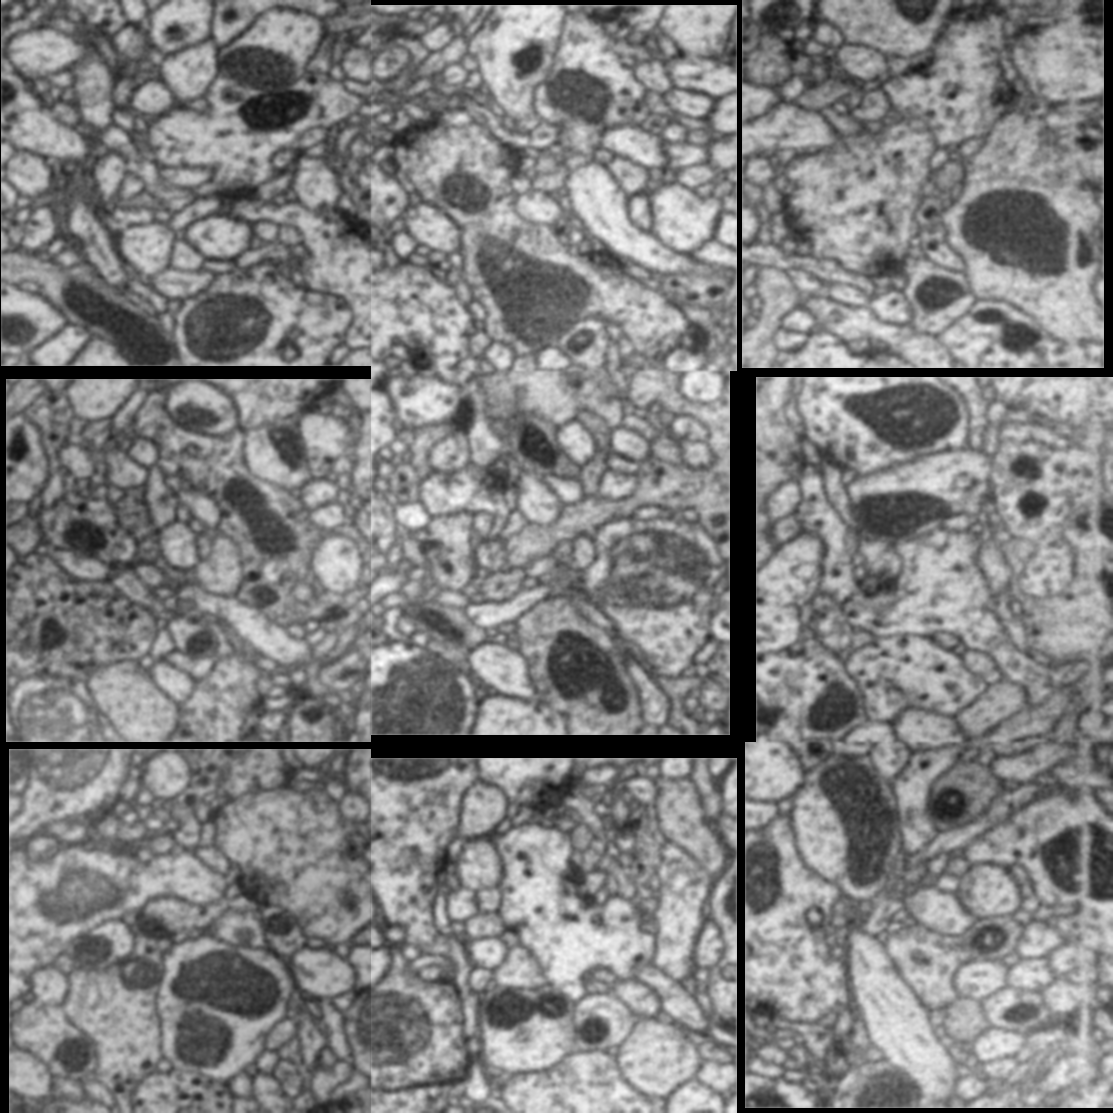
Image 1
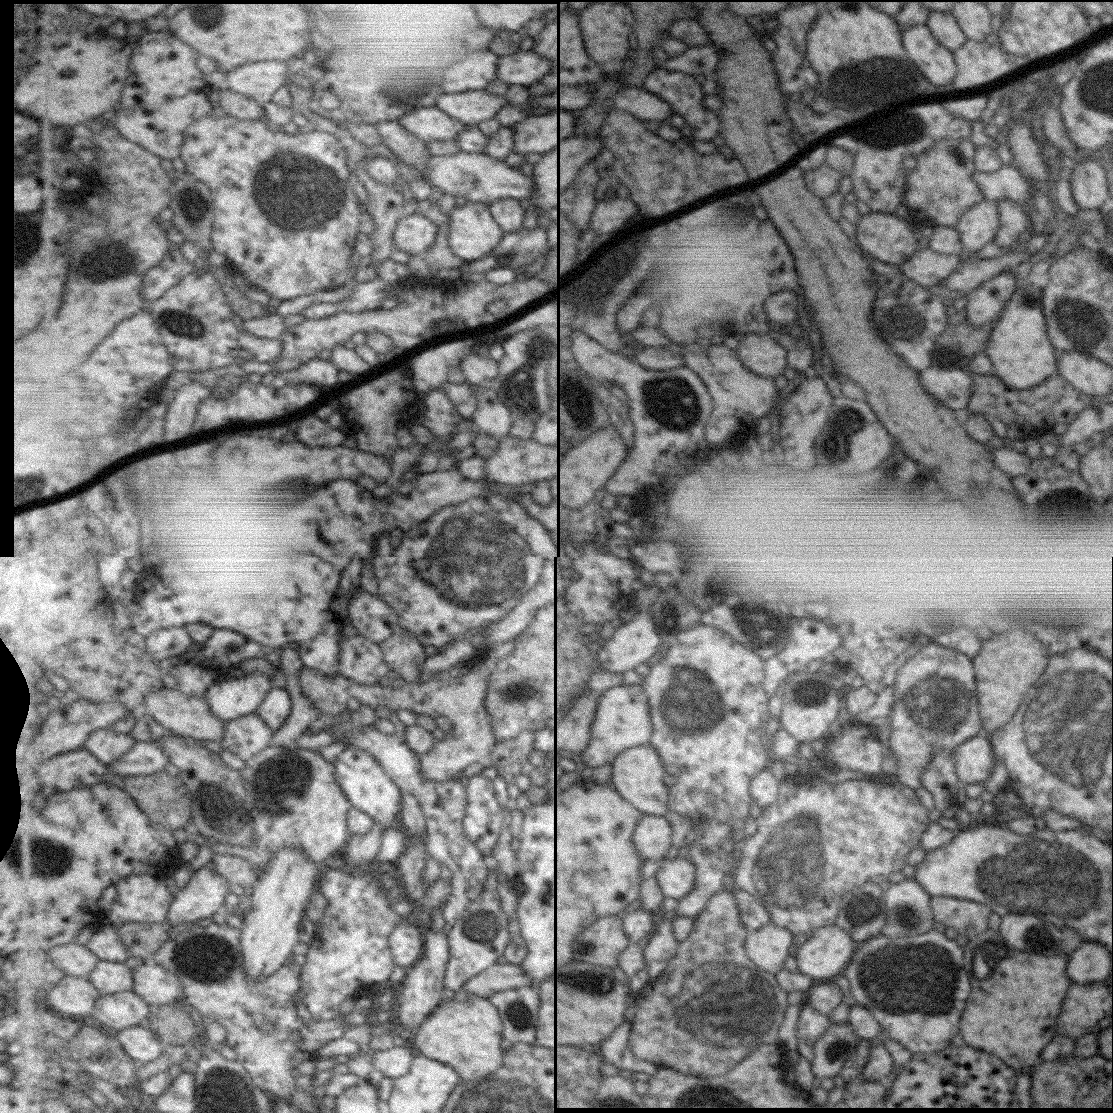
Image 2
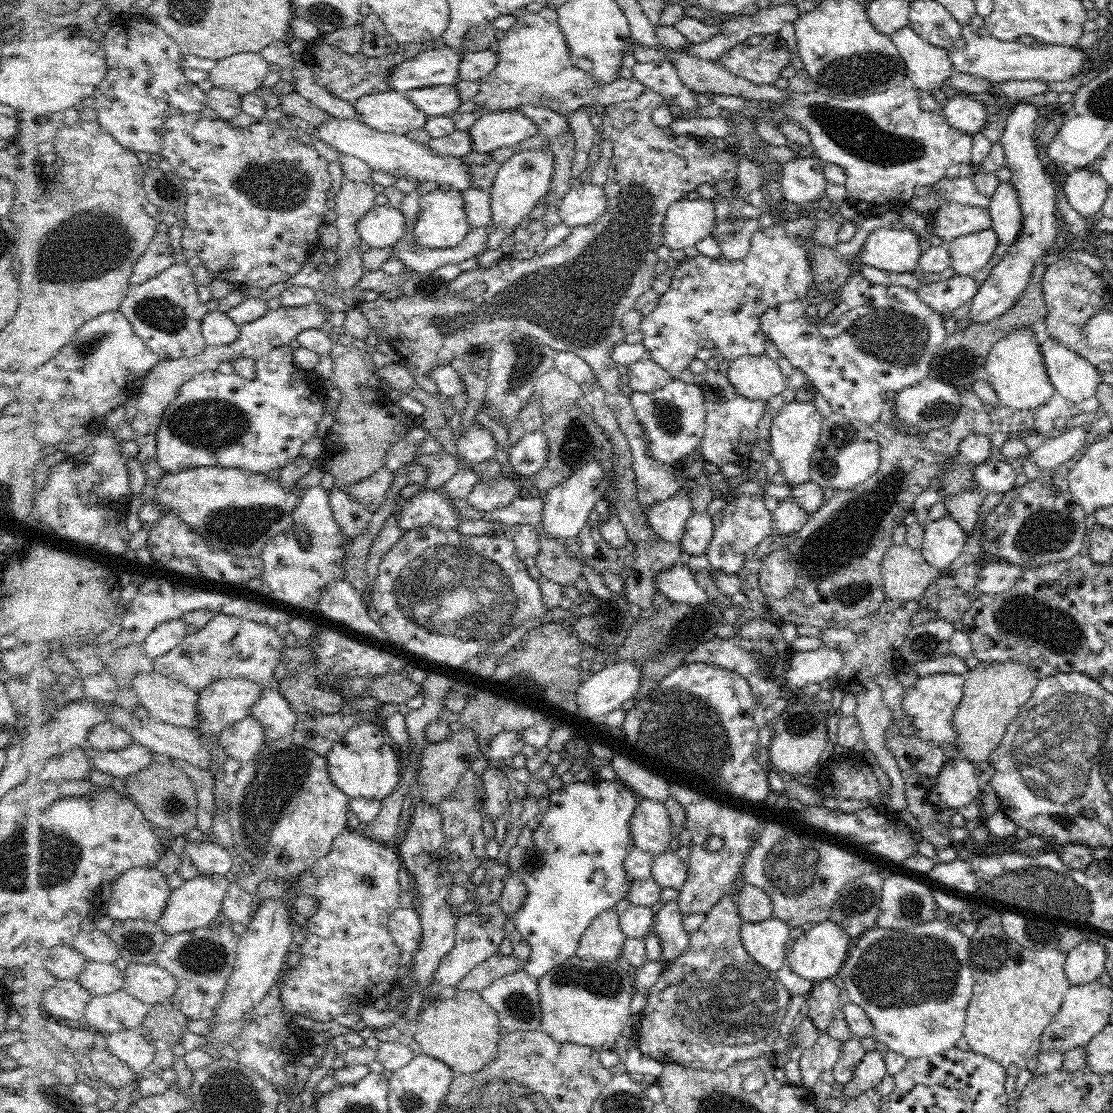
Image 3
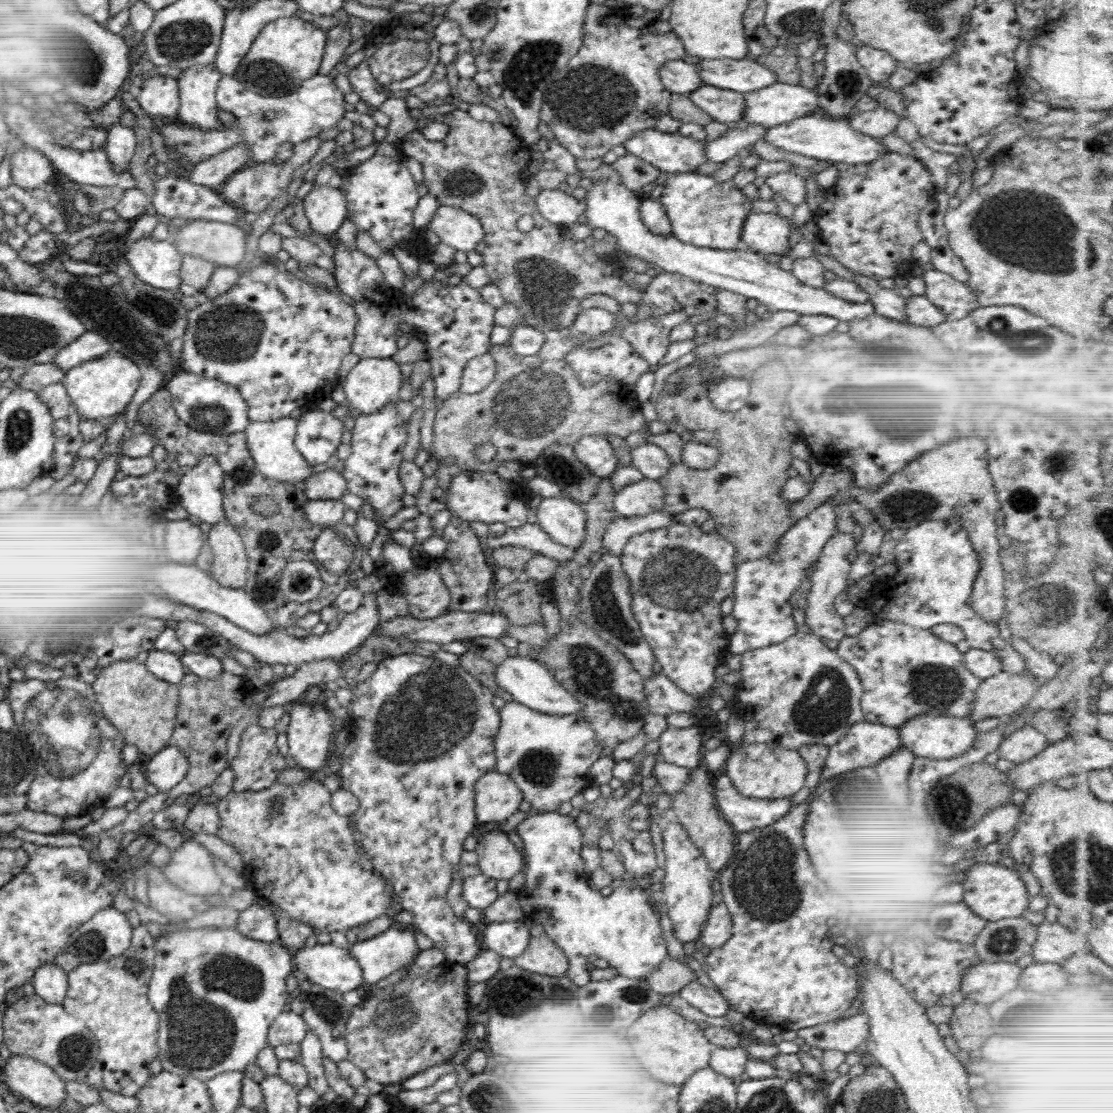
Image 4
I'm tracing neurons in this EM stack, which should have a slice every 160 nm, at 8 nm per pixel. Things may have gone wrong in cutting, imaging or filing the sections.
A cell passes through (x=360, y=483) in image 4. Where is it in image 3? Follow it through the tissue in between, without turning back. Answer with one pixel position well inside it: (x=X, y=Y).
(x=730, y=424)

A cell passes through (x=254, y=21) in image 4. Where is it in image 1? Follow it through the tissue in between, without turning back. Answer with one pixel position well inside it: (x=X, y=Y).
(x=233, y=15)

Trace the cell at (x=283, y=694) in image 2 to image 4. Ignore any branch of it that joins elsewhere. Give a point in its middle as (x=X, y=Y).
(x=866, y=744)

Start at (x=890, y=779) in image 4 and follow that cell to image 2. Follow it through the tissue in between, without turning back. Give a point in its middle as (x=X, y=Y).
(x=246, y=736)

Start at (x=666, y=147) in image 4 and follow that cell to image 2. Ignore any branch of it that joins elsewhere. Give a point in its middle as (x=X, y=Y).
(x=539, y=134)

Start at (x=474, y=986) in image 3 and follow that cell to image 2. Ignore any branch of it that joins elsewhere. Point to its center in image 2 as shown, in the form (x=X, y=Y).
(x=500, y=976)

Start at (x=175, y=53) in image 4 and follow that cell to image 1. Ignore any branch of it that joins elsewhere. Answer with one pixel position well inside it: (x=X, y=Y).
(x=183, y=22)

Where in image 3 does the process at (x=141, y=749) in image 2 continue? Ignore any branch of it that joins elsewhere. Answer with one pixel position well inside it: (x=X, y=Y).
(x=121, y=763)

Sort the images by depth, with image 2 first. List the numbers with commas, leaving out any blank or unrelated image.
2, 3, 1, 4

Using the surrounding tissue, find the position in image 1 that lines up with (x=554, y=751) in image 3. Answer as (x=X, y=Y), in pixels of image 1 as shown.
(x=560, y=788)

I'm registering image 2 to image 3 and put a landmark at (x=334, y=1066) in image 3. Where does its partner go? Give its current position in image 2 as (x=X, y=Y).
(x=328, y=1070)

